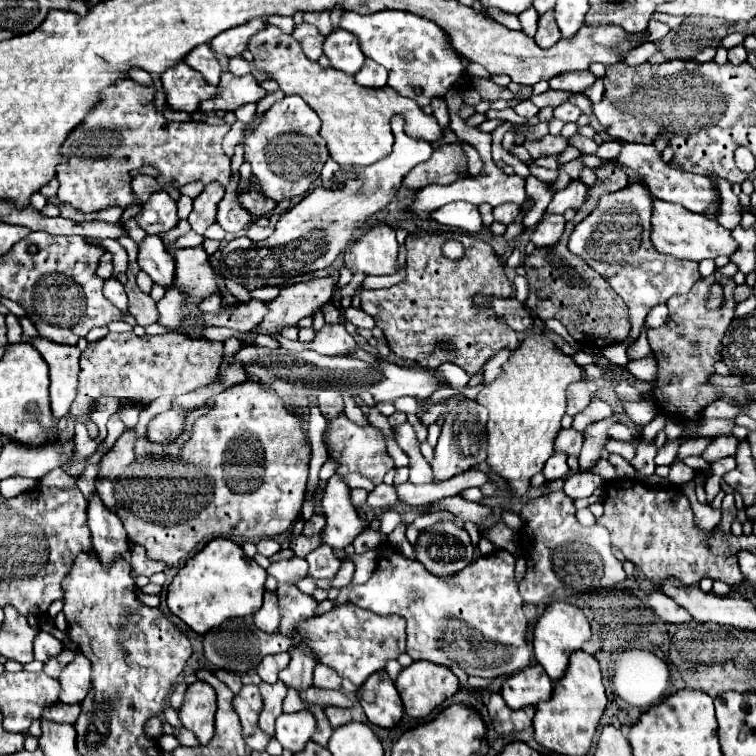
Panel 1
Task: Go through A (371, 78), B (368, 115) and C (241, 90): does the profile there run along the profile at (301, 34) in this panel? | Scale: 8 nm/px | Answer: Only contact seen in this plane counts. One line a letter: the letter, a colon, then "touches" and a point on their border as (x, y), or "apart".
A: apart
B: touches (302, 50)
C: apart

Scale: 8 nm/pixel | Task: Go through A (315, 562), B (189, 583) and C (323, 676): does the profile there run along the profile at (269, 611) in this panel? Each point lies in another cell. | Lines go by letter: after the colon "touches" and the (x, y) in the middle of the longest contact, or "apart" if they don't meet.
A: apart
B: touches (262, 603)
C: apart

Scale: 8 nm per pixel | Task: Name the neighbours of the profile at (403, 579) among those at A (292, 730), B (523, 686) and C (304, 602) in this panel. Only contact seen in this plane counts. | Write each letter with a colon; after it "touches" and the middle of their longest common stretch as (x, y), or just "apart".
A: apart
B: touches (517, 671)
C: apart

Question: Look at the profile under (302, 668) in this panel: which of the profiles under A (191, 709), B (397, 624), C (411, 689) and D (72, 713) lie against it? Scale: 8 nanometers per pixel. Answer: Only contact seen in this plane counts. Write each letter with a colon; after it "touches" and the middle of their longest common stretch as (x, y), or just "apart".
A: apart
B: touches (310, 649)
C: apart
D: apart

